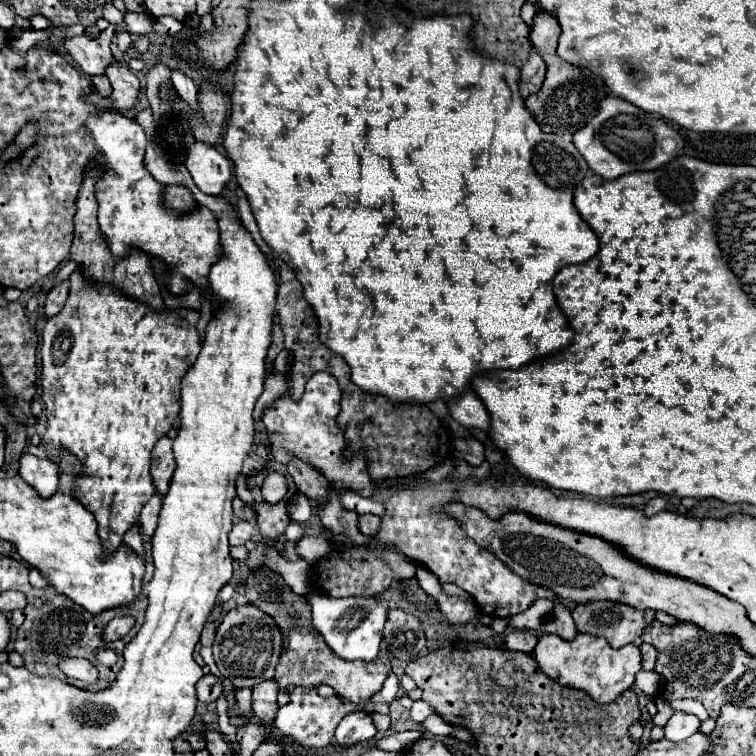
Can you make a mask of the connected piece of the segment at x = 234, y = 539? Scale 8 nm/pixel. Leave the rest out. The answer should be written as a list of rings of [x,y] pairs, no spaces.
[[[237,522],[229,532],[229,544],[231,546],[245,544],[247,540],[251,540],[251,534],[253,534],[253,526],[249,522]]]

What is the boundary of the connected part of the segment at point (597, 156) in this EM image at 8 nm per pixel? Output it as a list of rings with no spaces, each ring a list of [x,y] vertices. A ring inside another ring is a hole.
[[[607,96],[601,102],[597,116],[585,128],[581,128],[581,132],[573,136],[573,144],[597,176],[613,180],[627,172],[661,168],[681,152],[683,138],[679,136],[677,130],[667,126],[659,116],[647,114],[623,98]],[[663,138],[673,138],[677,142],[677,150],[673,154],[665,154],[661,150],[659,144]]]

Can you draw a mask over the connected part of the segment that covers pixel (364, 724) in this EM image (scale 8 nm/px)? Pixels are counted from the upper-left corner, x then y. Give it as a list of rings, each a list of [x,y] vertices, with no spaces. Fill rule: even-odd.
[[[353,712],[341,720],[335,730],[335,740],[341,746],[353,746],[359,742],[369,742],[377,734],[373,720],[365,712]]]

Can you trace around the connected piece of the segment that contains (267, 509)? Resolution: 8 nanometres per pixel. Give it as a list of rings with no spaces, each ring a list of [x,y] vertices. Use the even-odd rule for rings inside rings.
[[[257,500],[255,512],[257,512],[257,530],[265,540],[277,540],[285,528],[289,526],[289,516],[287,516],[287,502],[281,500],[279,504],[265,504],[263,500]]]

